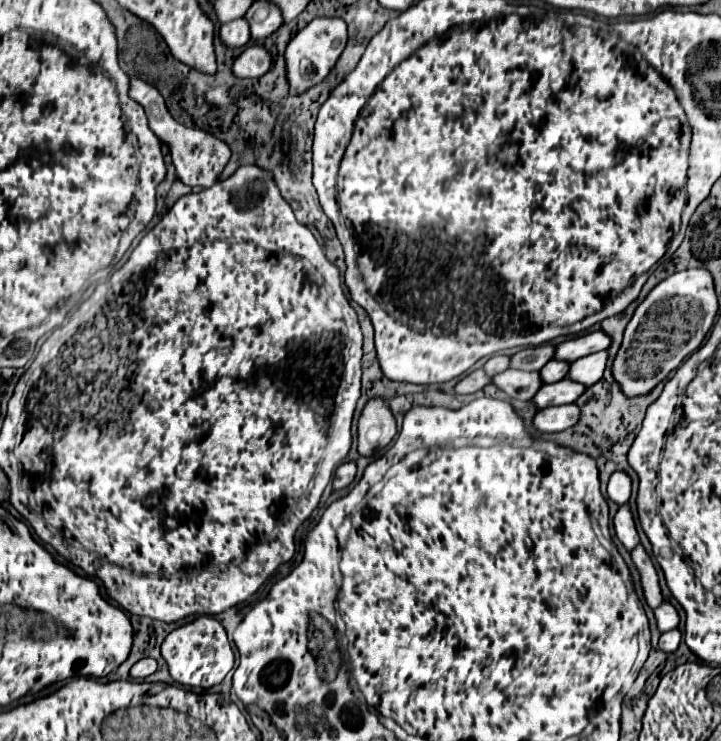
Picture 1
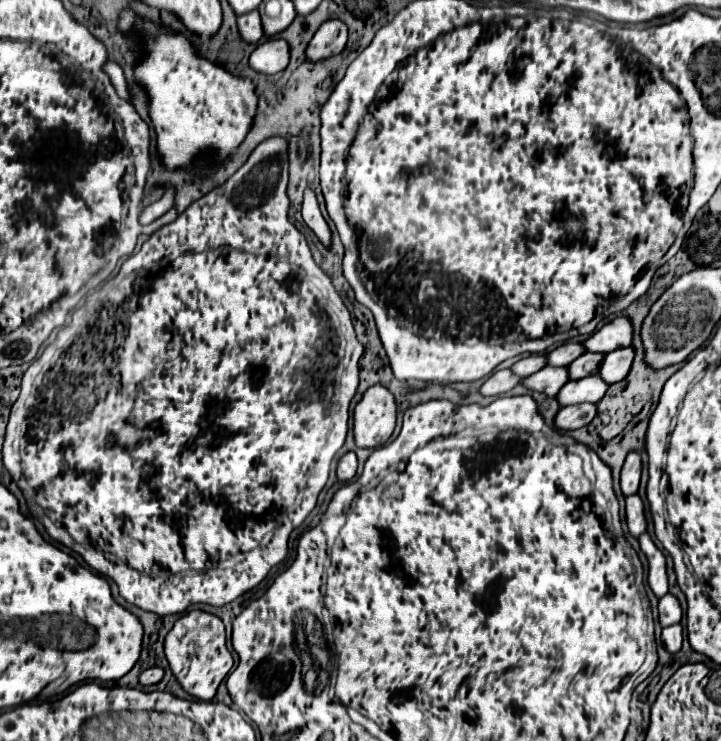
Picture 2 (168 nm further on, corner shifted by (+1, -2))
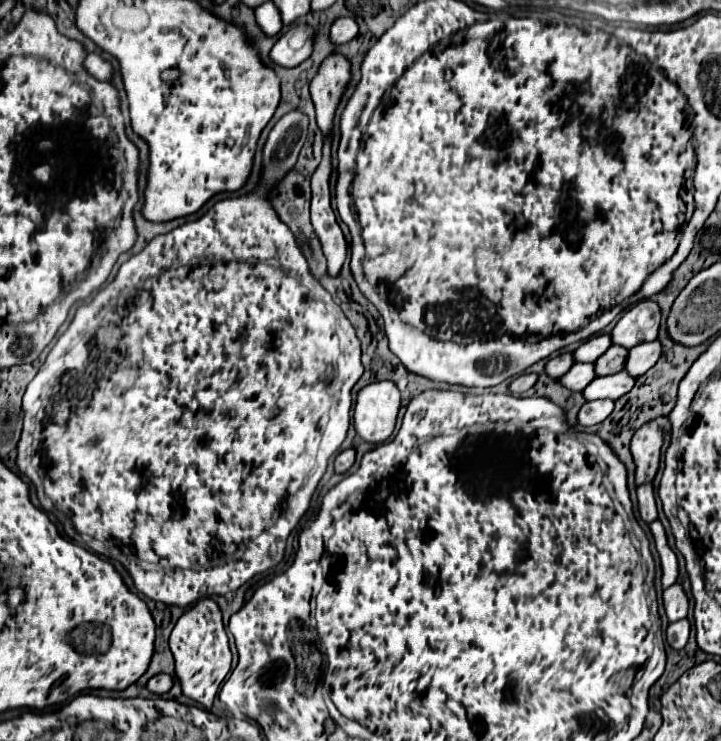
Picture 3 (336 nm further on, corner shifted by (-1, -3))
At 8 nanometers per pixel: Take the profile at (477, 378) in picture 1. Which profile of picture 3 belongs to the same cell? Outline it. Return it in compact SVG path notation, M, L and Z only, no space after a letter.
M524 373L524 375L518 375L514 377L510 383L508 383L508 391L514 393L514 395L520 395L524 391L528 391L534 383L536 383L538 375L536 373Z

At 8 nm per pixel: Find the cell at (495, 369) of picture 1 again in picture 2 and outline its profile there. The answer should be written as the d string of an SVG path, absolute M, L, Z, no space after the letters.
M544 354L528 356L528 358L522 358L520 362L516 362L516 364L512 366L512 372L516 372L520 378L524 378L524 376L530 376L530 374L538 372L538 370L544 368L546 364L548 364L548 360L546 360Z

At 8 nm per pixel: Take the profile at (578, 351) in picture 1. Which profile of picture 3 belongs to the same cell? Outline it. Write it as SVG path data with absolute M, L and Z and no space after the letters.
M640 301L622 315L610 333L612 345L632 349L638 343L654 341L660 327L660 309L654 301Z

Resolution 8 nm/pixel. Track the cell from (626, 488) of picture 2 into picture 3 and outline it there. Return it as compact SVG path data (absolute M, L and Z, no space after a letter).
M658 423L644 425L644 429L638 429L638 433L634 433L630 451L636 465L636 473L634 473L636 485L654 479L660 463L660 447L662 447L662 433L658 429Z

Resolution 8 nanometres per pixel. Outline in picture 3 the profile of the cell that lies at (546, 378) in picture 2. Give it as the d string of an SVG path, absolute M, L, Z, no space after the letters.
M574 363L568 373L564 373L562 377L558 377L556 381L570 389L570 391L582 391L590 381L594 379L594 365L592 363Z

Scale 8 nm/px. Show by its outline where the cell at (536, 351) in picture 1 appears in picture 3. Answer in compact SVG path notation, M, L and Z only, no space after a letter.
M596 335L596 337L584 341L584 343L572 353L572 357L574 357L574 361L578 361L578 363L594 363L610 345L612 345L612 343L610 343L610 335Z

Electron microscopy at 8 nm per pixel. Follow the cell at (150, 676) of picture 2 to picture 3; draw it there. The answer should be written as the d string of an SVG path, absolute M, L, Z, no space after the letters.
M166 673L154 675L154 677L148 681L146 687L148 687L148 691L152 691L152 693L156 693L156 695L164 695L164 693L168 693L170 687L172 687L172 677L166 675Z

